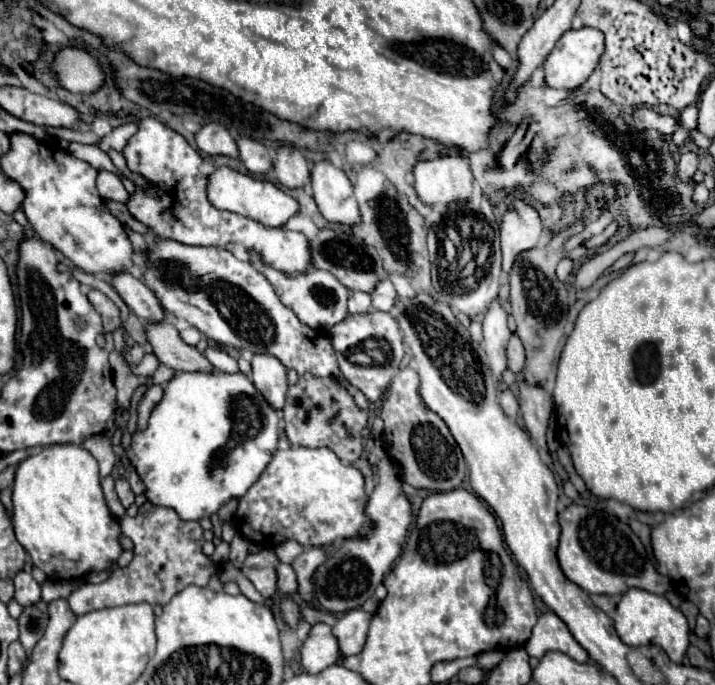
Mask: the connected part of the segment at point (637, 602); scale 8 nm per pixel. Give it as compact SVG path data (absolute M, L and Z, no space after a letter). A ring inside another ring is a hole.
M630 588L620 596L620 602L616 606L614 614L614 626L618 636L622 638L624 644L628 646L646 646L646 644L656 644L660 646L668 658L676 664L682 662L686 648L688 648L688 622L680 610L676 610L664 596L640 590L640 588Z

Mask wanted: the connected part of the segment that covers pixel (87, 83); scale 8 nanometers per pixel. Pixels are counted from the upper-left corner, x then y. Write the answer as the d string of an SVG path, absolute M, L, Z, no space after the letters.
M62 48L52 64L60 84L70 92L90 94L102 86L102 70L96 60L78 48Z

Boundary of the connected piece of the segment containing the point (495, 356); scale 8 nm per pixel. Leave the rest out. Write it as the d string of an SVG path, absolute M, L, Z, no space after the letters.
M494 298L482 326L484 326L484 350L488 354L490 368L492 368L496 380L500 380L502 372L506 370L506 344L512 336L512 332L508 330L506 318L508 318L508 314L506 314L500 298Z

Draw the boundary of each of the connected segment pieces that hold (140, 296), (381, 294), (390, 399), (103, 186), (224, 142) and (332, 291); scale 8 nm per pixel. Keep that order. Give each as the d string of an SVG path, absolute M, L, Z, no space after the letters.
M116 272L110 280L110 286L120 294L120 298L128 304L128 308L142 320L158 322L166 316L158 298L152 290L148 290L138 278L130 272Z
M382 280L378 282L378 288L374 288L374 292L370 294L372 304L376 310L382 312L390 312L394 308L394 300L396 300L396 290L392 286L390 280Z
M410 366L402 368L390 382L380 412L384 420L384 444L390 460L400 466L406 484L420 490L448 492L462 484L466 462L444 420L422 402L418 384L418 374Z
M98 170L98 180L96 180L98 192L104 200L116 200L116 202L126 202L128 192L122 186L120 178L108 170Z
M208 122L196 132L196 146L206 154L224 154L238 158L238 148L234 138L218 122Z
M266 266L264 276L272 284L272 288L276 290L280 302L284 306L288 306L298 316L298 320L302 320L302 324L306 324L308 328L330 330L334 324L342 322L346 318L346 314L348 314L346 300L348 300L350 292L326 270L310 268L306 272L290 276L290 274L284 274L284 272L278 272L278 270Z

